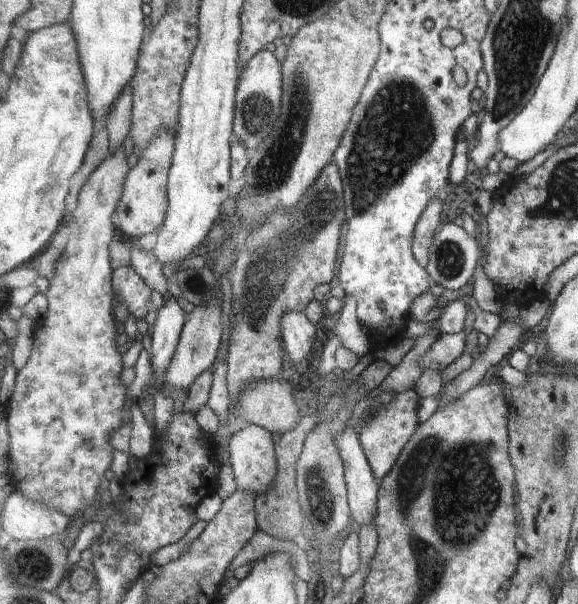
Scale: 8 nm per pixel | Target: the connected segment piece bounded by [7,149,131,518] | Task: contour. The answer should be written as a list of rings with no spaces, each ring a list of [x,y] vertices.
[[[116,150],[84,186],[78,209],[68,221],[70,236],[58,262],[56,278],[50,280],[49,309],[38,323],[33,356],[28,366],[18,372],[17,387],[10,400],[8,460],[18,466],[12,478],[14,487],[22,490],[30,500],[38,504],[44,502],[54,510],[58,508],[70,518],[82,516],[96,503],[102,479],[114,466],[116,446],[112,444],[112,434],[124,426],[124,410],[130,394],[131,386],[122,383],[124,354],[118,345],[120,323],[114,317],[114,307],[119,303],[112,255],[117,228],[115,213],[123,200],[129,175],[126,152]]]

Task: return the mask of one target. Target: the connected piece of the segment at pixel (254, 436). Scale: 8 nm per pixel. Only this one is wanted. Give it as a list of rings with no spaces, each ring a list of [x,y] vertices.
[[[246,423],[240,431],[232,433],[232,438],[228,442],[228,453],[238,490],[252,492],[254,496],[270,490],[276,476],[276,456],[272,435],[266,428]]]

